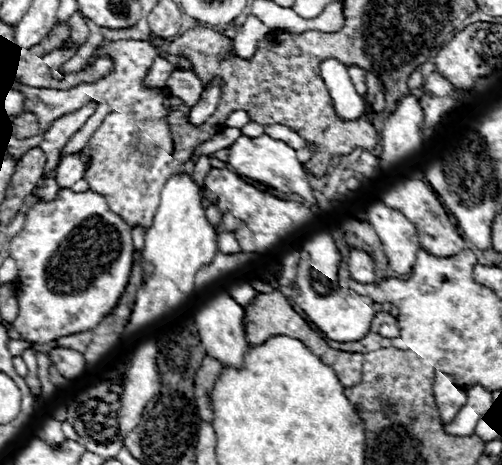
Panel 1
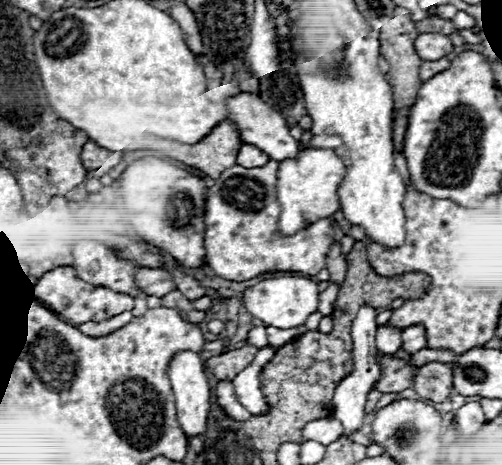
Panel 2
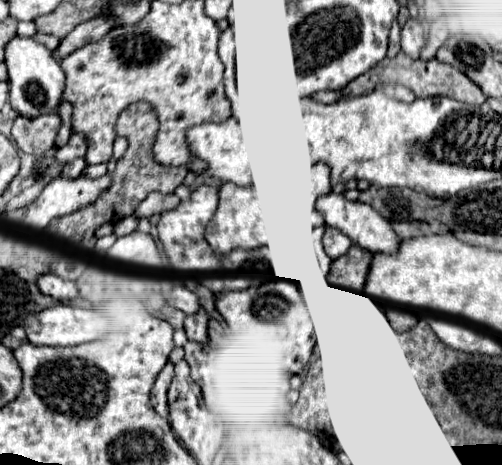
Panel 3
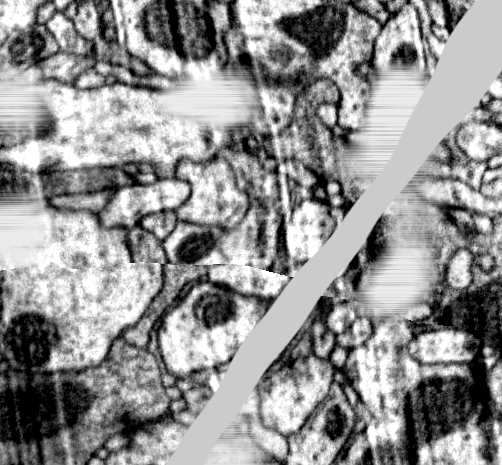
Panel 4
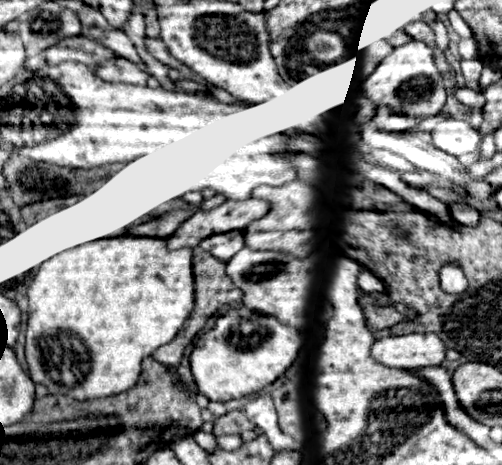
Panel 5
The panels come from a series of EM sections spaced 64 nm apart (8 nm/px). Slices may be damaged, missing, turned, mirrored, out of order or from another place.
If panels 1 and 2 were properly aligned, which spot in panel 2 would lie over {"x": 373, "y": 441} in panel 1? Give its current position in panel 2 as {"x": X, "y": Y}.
{"x": 40, "y": 105}

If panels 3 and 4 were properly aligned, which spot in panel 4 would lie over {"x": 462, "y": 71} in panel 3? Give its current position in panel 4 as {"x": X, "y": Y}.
{"x": 32, "y": 62}

